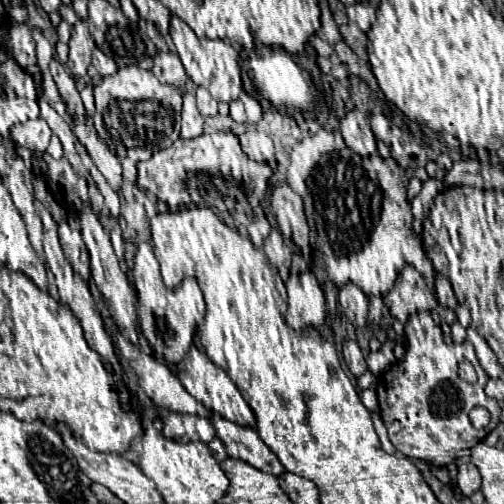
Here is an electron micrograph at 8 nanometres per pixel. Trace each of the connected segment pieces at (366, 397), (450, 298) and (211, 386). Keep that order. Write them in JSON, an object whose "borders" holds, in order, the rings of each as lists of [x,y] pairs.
{"borders":[[[[363,390],[361,392],[361,402],[365,404],[365,408],[369,412],[379,412],[379,404],[377,404],[377,394],[373,390]]],[[[439,272],[435,274],[435,298],[437,298],[437,304],[443,306],[443,308],[455,310],[455,306],[457,306],[457,298],[453,294],[451,282]]],[[[191,350],[189,356],[185,358],[185,362],[181,362],[177,368],[179,368],[179,380],[185,386],[185,390],[195,400],[199,400],[207,410],[211,410],[213,414],[217,414],[217,416],[221,416],[221,418],[225,418],[225,420],[229,420],[233,424],[257,428],[255,414],[249,408],[249,404],[243,400],[243,396],[237,390],[237,386],[231,382],[231,378],[227,376],[227,372],[223,368],[215,366],[205,354],[199,354],[199,350]]]]}

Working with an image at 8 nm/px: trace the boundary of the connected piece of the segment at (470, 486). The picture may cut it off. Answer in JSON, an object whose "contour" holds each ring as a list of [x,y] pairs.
{"contour":[[[459,464],[457,468],[457,484],[465,496],[471,496],[475,490],[481,488],[481,474],[475,464]]]}

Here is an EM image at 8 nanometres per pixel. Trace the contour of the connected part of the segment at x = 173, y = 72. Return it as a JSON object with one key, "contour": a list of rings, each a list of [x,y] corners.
{"contour":[[[161,52],[159,54],[159,60],[161,60],[163,82],[169,84],[169,86],[175,86],[175,88],[185,86],[187,74],[185,74],[185,68],[183,68],[179,56],[175,52]]]}

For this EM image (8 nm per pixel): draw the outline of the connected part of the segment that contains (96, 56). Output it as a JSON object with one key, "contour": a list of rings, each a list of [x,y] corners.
{"contour":[[[95,48],[95,52],[93,52],[93,66],[97,68],[97,72],[99,72],[101,76],[109,76],[109,74],[115,74],[115,72],[119,70],[117,60],[109,58],[109,56],[103,54],[99,48]]]}

